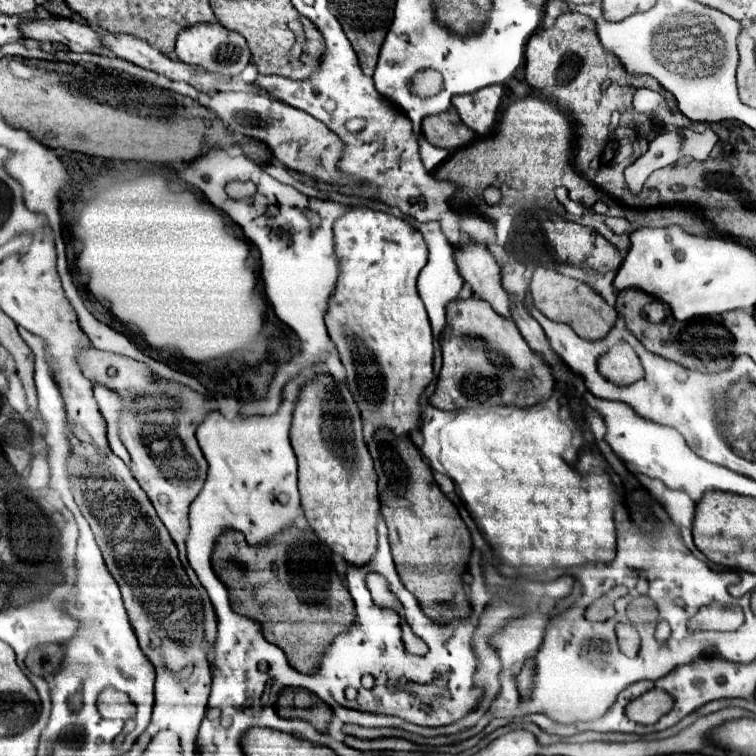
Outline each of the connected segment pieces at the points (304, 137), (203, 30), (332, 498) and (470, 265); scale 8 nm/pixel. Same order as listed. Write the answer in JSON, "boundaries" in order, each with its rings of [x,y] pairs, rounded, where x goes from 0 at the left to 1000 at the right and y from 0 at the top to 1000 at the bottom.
{"boundaries":[[[[286,122],[275,130],[275,146],[280,146],[291,159],[302,164],[302,169],[347,185],[357,193],[362,206],[389,228],[407,230],[413,235],[429,241],[447,241],[455,238],[455,230],[447,225],[447,212],[452,206],[452,188],[450,183],[434,172],[423,159],[402,146],[384,143],[381,138],[362,132],[352,124],[333,124],[333,122]]],[[[257,32],[254,37],[238,42],[233,53],[233,74],[246,85],[257,85],[275,95],[288,95],[302,101],[317,98],[331,85],[331,66],[323,48],[299,40],[294,32]]],[[[421,497],[415,505],[399,513],[397,534],[392,534],[384,585],[394,606],[394,646],[399,656],[399,672],[407,688],[407,696],[418,704],[418,709],[447,735],[458,741],[463,749],[484,749],[500,725],[497,693],[503,680],[503,659],[500,659],[500,627],[495,622],[492,603],[479,579],[479,556],[466,529],[463,516],[455,508],[447,508],[437,497]]],[[[616,323],[603,331],[608,362],[622,376],[624,386],[643,397],[661,418],[675,421],[675,389],[664,378],[661,352],[638,323]]]]}

